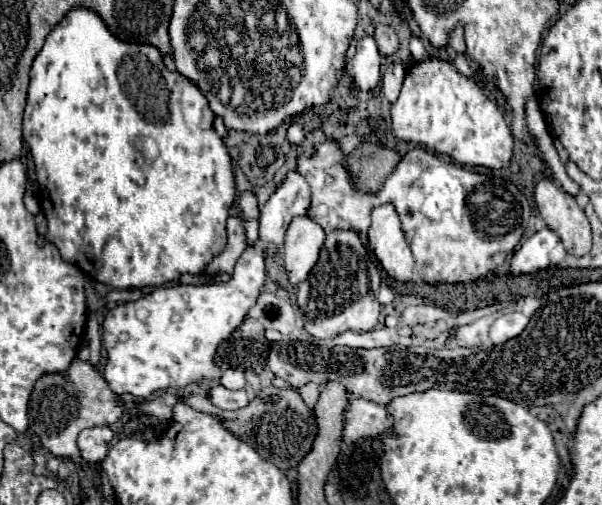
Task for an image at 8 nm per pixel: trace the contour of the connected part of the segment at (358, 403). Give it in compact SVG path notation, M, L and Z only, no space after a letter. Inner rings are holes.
M350 399L346 411L344 443L352 445L358 437L380 437L382 433L394 433L394 419L388 409L366 399Z

